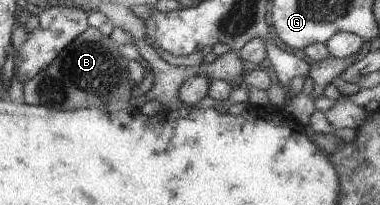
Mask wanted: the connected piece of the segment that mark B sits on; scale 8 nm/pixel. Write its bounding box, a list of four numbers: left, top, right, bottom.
[22,27,134,113]

